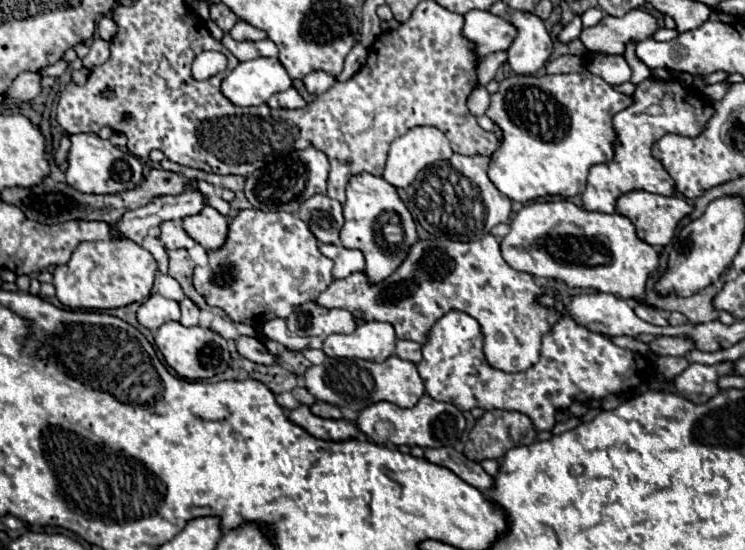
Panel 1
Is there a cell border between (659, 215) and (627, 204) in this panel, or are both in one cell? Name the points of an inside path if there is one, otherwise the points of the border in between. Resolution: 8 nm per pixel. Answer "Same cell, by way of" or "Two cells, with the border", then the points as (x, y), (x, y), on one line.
Same cell, by way of (643, 208)

